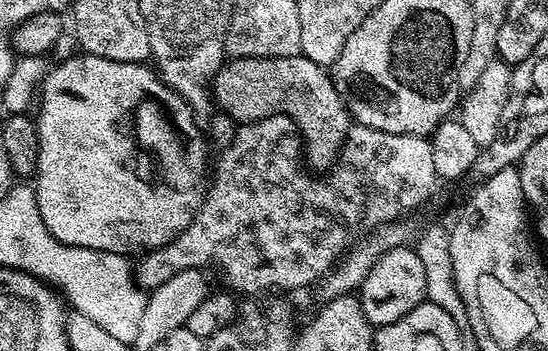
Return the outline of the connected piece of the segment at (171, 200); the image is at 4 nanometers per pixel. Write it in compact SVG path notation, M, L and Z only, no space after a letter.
M76 52L73 58L60 62L52 71L49 69L42 78L42 89L38 94L40 115L35 115L36 135L38 136L38 160L34 175L34 189L38 200L38 212L42 216L42 224L58 240L67 246L94 248L111 254L125 256L139 255L141 252L155 250L173 242L192 222L198 209L198 194L196 198L196 158L192 154L200 154L206 147L206 138L196 127L197 115L189 108L188 102L178 92L162 84L162 79L151 65L139 62L115 62L102 56Z

